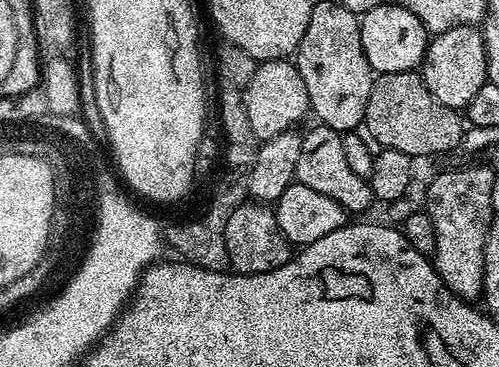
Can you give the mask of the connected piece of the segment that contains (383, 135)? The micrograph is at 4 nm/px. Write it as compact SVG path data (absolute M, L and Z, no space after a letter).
M399 71L377 74L373 78L362 127L377 148L419 157L454 150L465 138L466 123L457 108L442 105L442 101L426 89L416 71Z

